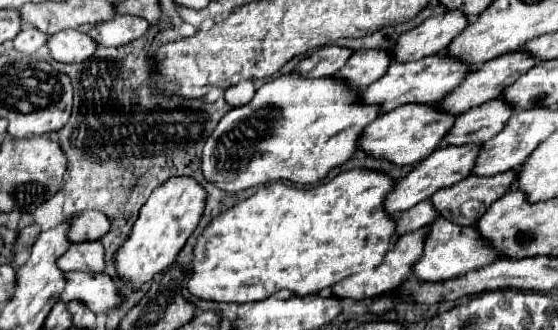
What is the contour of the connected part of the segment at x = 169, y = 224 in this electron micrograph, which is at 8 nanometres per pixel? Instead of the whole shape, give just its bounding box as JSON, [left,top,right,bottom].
[114,177,206,291]

